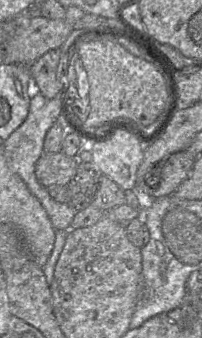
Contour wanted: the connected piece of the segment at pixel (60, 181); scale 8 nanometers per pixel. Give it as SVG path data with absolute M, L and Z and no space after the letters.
M62 152L43 153L35 165L39 183L48 188L52 185L67 185L76 173L78 160Z

